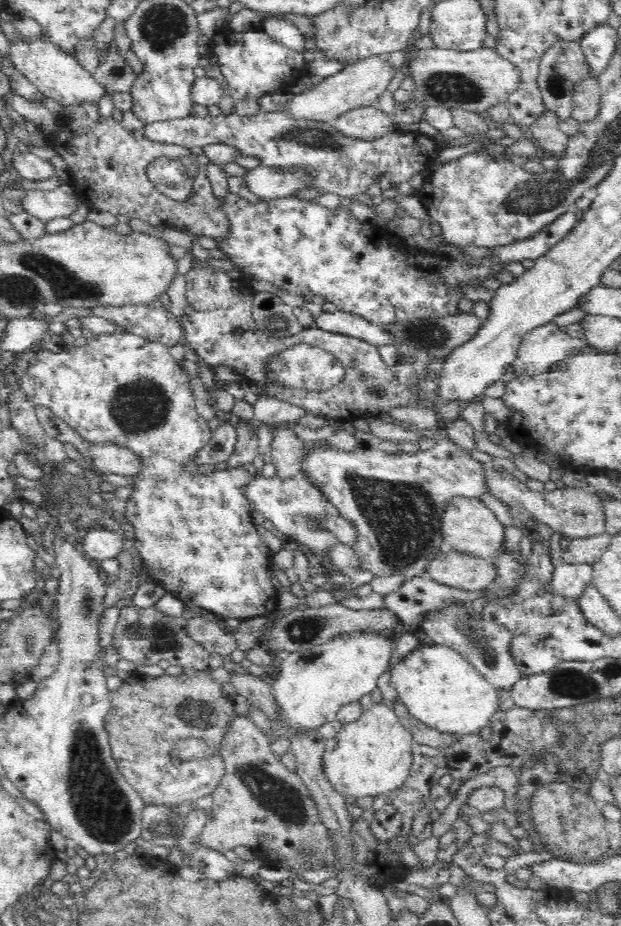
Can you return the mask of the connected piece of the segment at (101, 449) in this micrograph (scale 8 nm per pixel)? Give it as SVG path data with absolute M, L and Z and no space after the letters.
M114 443L92 444L91 466L98 473L132 476L141 469L139 458L127 448Z

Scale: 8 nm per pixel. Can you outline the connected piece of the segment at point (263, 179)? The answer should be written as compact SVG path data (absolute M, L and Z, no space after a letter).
M259 164L247 172L242 182L258 199L266 201L303 194L303 189L309 183L309 176L301 176L301 172L278 172Z

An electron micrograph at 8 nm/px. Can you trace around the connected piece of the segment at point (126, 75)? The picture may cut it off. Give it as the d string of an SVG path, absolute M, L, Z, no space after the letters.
M114 40L108 44L108 48L100 50L99 66L92 74L108 93L130 92L138 75L128 64L125 55L120 54Z

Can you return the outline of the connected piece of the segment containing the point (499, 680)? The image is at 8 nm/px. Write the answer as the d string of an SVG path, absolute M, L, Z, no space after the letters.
M450 604L450 608L446 610L428 614L417 630L422 635L431 637L434 644L445 644L456 649L496 690L511 690L512 686L522 678L510 653L507 652L511 635L495 622L482 618L472 620L469 612L470 608L464 607L464 604L456 604L456 606Z

